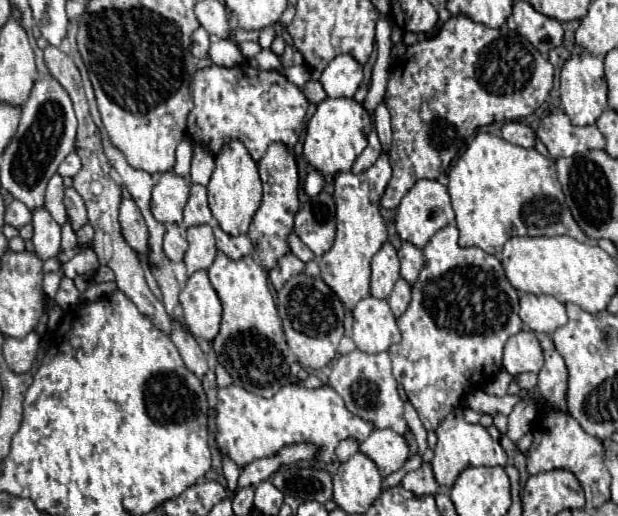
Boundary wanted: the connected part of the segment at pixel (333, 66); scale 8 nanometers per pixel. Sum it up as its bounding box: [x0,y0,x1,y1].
[320,54,362,98]

